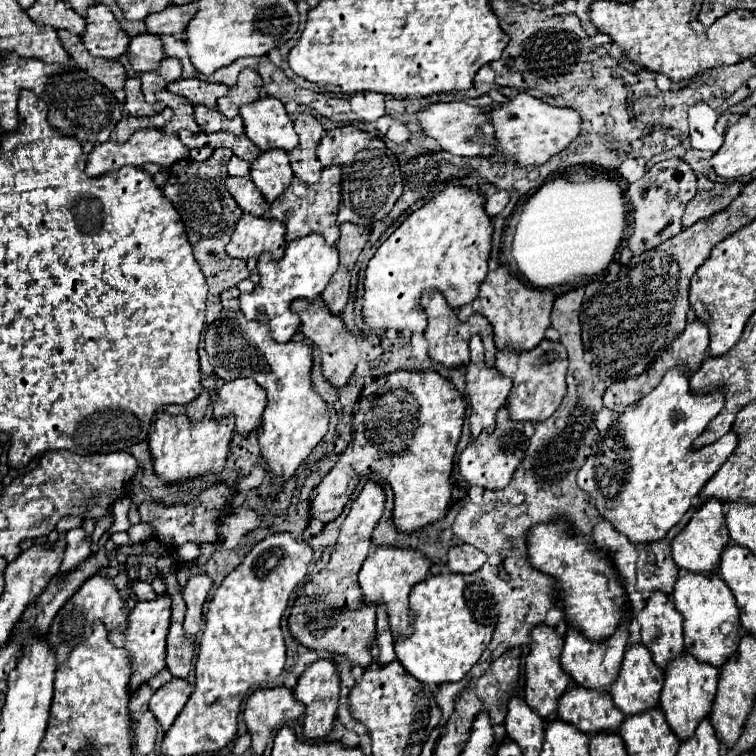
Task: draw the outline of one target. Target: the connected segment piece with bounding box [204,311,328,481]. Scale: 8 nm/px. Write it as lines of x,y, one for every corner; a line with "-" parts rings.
222,311
220,319
206,327
204,341
208,359
220,379
232,381
234,375
246,375
266,391
268,405
258,427
260,455
272,479
288,481
328,431
326,403
316,395
310,381
312,347
296,341
276,343
268,327
246,321
242,311

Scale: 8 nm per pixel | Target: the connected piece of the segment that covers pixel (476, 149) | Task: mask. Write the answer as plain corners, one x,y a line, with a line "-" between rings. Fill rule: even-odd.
450,101
450,103
432,103
428,107
422,107
416,111
416,119
420,129
438,141
442,149
446,149
452,155
460,157
476,157
476,155
490,155
490,145
494,145
494,131
488,123
488,115
480,107
466,105
462,101
-
476,127
484,129
484,135
476,135

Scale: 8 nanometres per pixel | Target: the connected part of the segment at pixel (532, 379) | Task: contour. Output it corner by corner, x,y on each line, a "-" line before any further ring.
544,339
530,351
498,351
494,367
500,371
500,375
512,379
512,389
506,399
506,409
512,421
544,421
556,411
566,395
568,361
562,343

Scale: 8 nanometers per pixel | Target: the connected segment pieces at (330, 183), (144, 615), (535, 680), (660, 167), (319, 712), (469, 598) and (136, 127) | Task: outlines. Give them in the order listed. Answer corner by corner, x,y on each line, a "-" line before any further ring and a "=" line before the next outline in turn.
330,165
322,169
322,177
316,185
306,185
300,181
292,181
290,187
280,195
280,199
276,199
270,205
270,217
278,219
286,225
286,243
310,235
310,233
318,233
324,237
324,241
328,245
334,245
338,241
338,225
336,225
336,213
338,213
338,205
340,205
340,181
342,181
342,171
338,165
=
160,595
156,601
138,601
128,615
128,629
124,631
124,649
130,655
132,677
130,691
136,691
140,685
148,683
164,665
166,657
166,635
170,625
170,597
=
540,623
530,631
530,653
524,665
524,677
526,677
524,699
544,719
556,711
556,695
560,695
560,691
564,691
564,687
568,687
570,683
570,675
560,665
560,651
562,651
562,637
554,627
=
673,157
656,163
646,175
630,183
626,199
632,205
632,235
628,237
628,249
634,253
644,253
662,245
682,231
682,215
686,203
694,199
698,191
698,177
694,169
681,158
=
318,659
300,677
294,689
294,697
306,705
304,737
324,739
328,737
336,707
338,707
340,683
330,659
=
480,573
428,575
410,593
410,615
414,633
396,643
396,657
412,677
434,685
460,681
478,663
496,627
494,599
=
168,109
162,111
160,115
154,115
154,117
132,117
132,115
126,115
116,125
116,141
118,143
126,143
130,139
130,135
140,131
140,129
148,129
148,127
158,127
160,129
168,121
168,115
170,115

